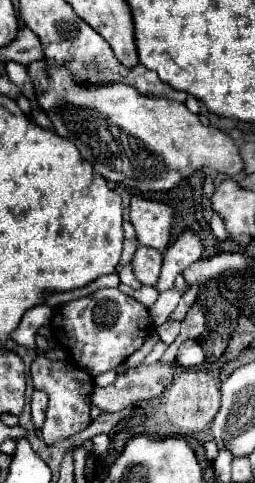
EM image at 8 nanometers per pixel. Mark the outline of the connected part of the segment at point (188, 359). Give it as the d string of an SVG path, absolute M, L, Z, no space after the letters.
M188 340L181 344L177 354L178 364L182 367L192 367L203 363L205 355L196 341Z

